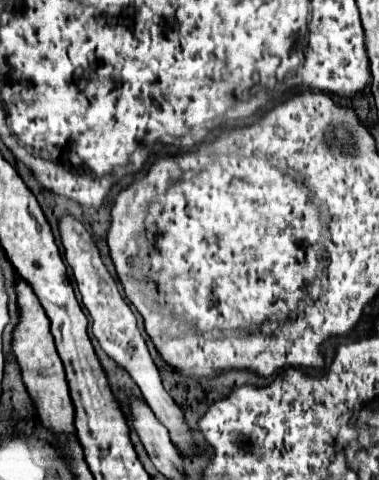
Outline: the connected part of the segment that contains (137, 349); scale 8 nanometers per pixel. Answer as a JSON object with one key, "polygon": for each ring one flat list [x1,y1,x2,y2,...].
{"polygon":[[62,216,60,218,60,236,62,236,62,244,66,248,66,260,72,266,78,290,82,294,82,304,86,306,86,310,92,316,92,332,98,338,102,350,114,358,120,366,126,368,126,372,132,376,132,380,138,384,144,400,148,402,148,406,154,410,156,418,168,428,170,436,172,436,172,444,180,450,186,452,188,448,192,448,190,442,190,434,188,434,188,426,184,424,184,416,182,410,174,404,174,400,170,398,170,394,162,388,160,382,160,374,158,368,154,366,150,352,146,348,146,342,136,326,136,316,130,310,130,306,124,302,124,298,120,296,114,278,108,274,106,266,100,260,98,248,92,242,92,236,86,232,86,228,82,226,82,222,74,220,72,216]]}

